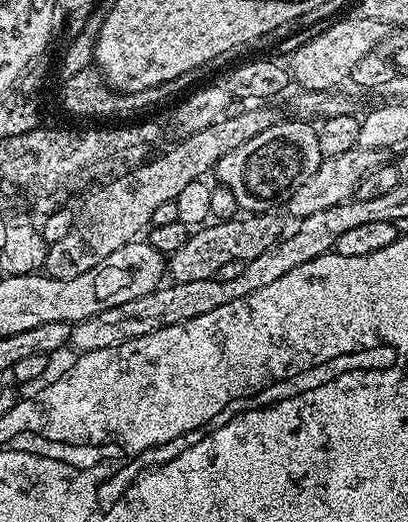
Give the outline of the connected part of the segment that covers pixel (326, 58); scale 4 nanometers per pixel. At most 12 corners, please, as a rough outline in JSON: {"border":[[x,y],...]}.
{"border":[[336,18],[289,56],[305,91],[334,91],[389,32]]}

